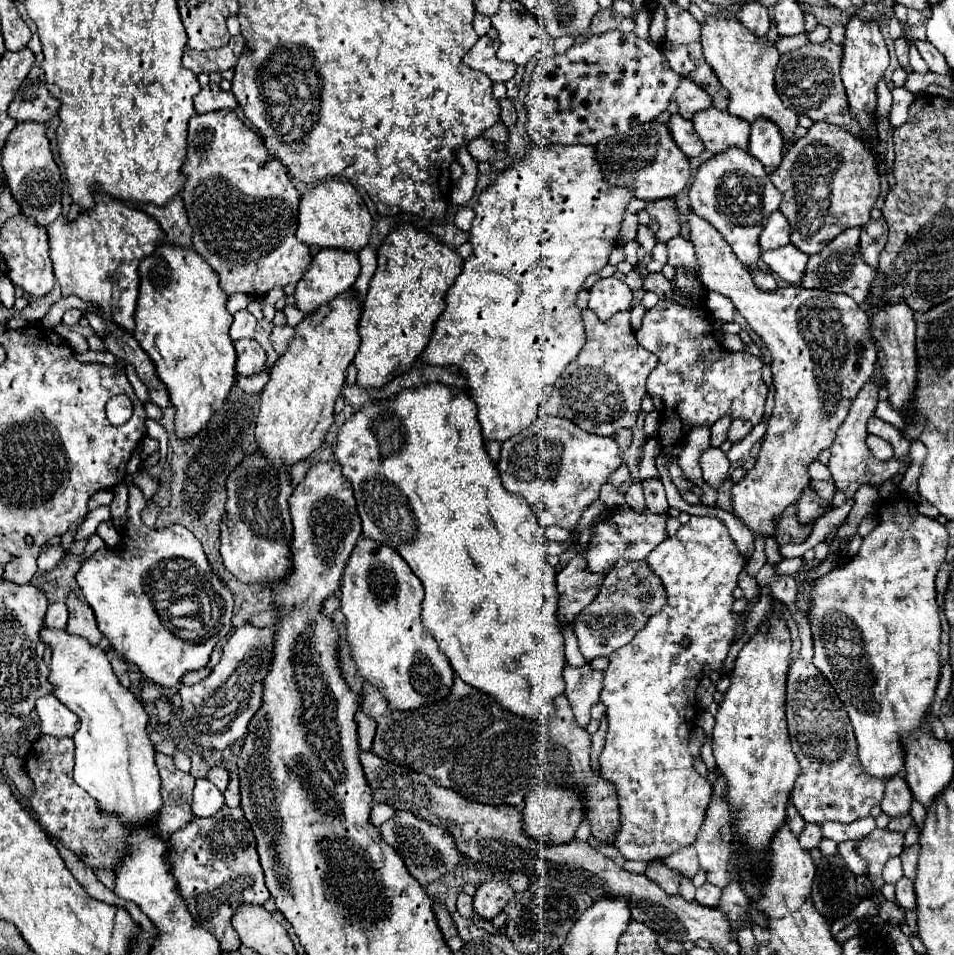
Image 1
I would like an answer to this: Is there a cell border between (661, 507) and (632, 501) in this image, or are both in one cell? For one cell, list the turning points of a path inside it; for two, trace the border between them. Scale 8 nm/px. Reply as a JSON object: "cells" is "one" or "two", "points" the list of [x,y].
{"cells":"two","points":[[640,481],[642,483],[642,488],[646,499],[647,510]]}

